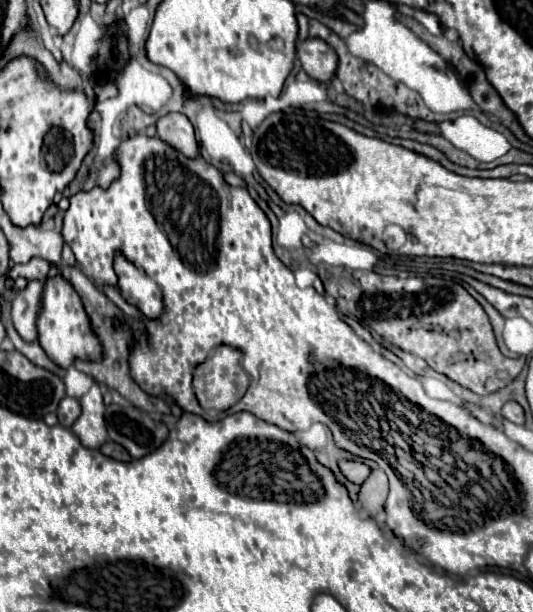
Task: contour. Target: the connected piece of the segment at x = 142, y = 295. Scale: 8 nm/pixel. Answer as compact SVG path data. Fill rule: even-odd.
M116 253L114 271L118 275L120 295L146 319L158 319L164 313L162 289L152 277L146 275L142 267L128 261L122 253Z

